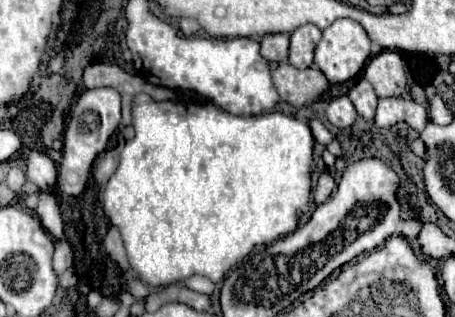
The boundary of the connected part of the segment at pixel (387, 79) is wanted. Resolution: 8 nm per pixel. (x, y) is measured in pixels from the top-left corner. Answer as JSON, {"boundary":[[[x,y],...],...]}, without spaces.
{"boundary":[[[382,51],[370,59],[364,77],[372,83],[378,97],[400,97],[406,93],[404,61],[394,51]]]}

